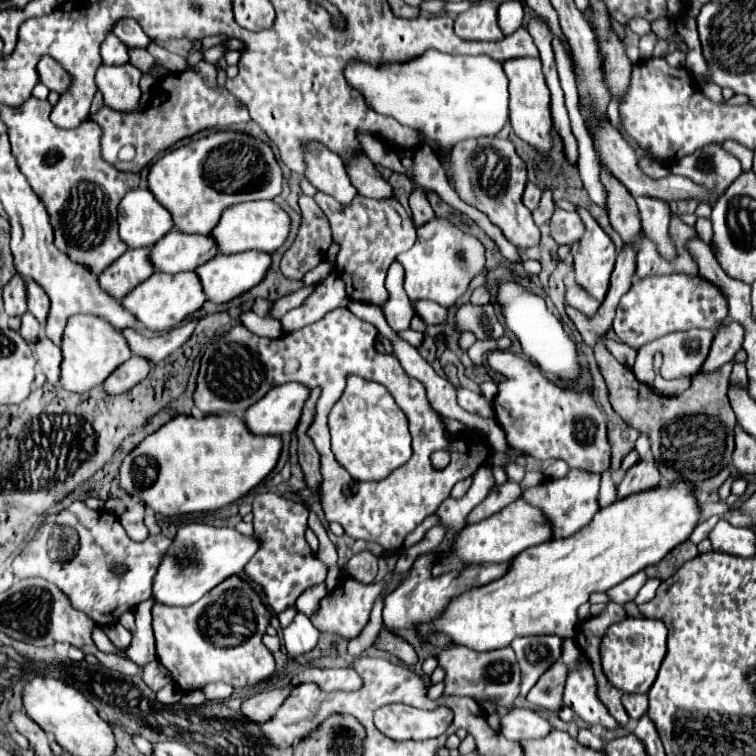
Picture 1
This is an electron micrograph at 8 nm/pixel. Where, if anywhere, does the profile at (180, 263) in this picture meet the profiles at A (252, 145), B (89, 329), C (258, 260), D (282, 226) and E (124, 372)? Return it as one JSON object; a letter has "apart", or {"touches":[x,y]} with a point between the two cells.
{"A":{"touches":[190,234]},"B":"apart","C":{"touches":[206,261]},"D":{"touches":[214,242]},"E":"apart"}

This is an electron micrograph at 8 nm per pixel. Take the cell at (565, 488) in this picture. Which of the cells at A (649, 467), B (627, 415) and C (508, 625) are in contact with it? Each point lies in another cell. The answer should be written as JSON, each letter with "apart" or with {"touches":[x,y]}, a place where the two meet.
{"A":"apart","B":"apart","C":{"touches":[578,529]}}

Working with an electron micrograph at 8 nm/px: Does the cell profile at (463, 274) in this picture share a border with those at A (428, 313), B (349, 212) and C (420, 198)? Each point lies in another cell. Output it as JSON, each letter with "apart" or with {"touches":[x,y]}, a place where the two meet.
{"A":{"touches":[433,301]},"B":{"touches":[410,247]},"C":{"touches":[426,222]}}

